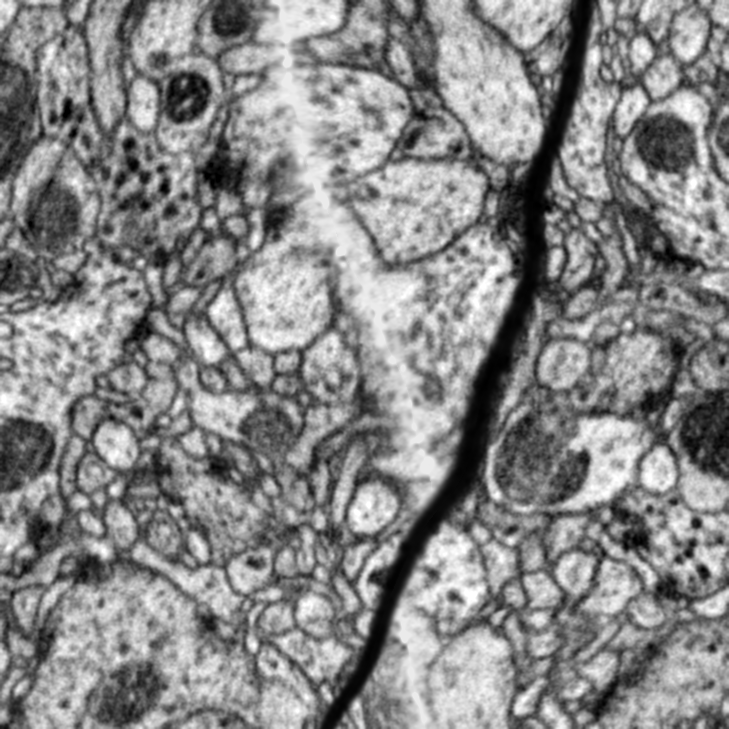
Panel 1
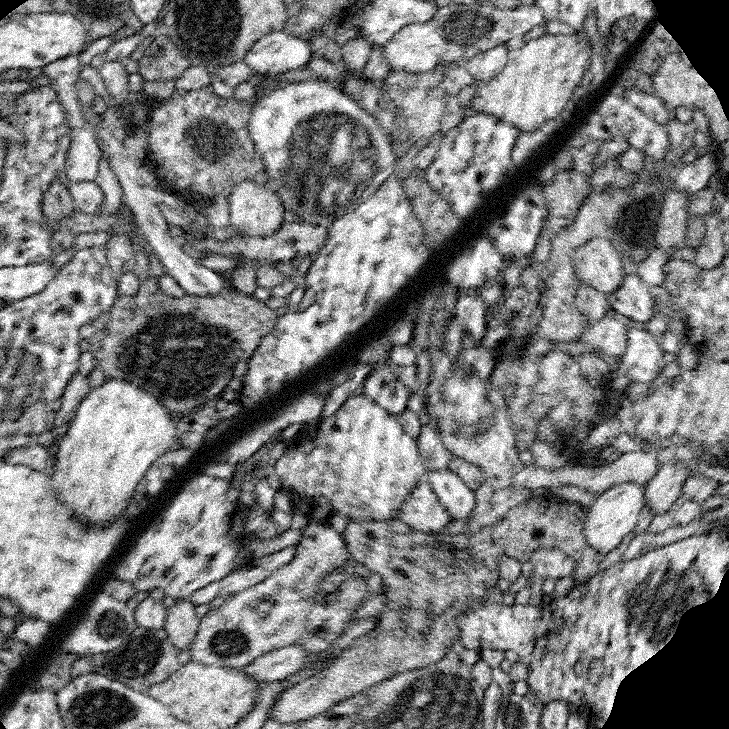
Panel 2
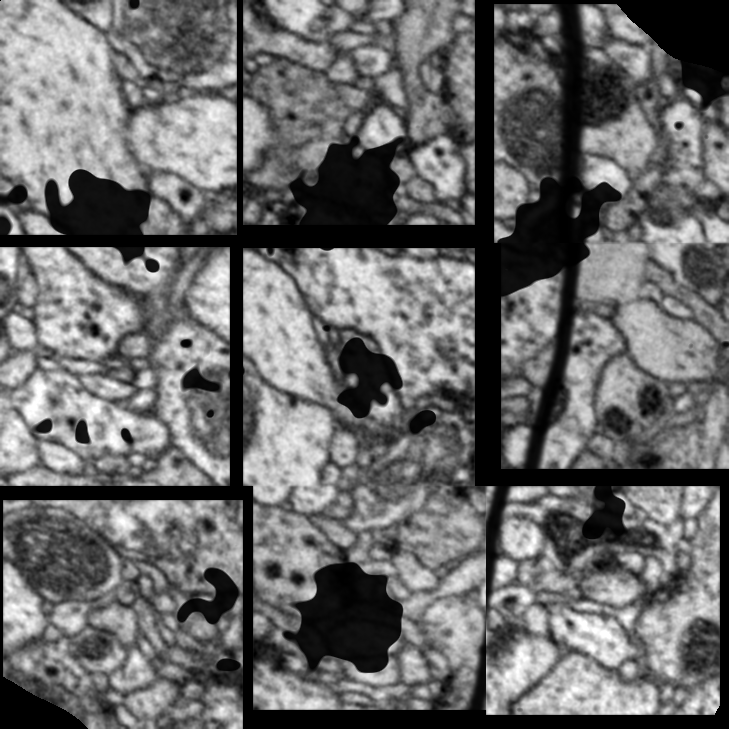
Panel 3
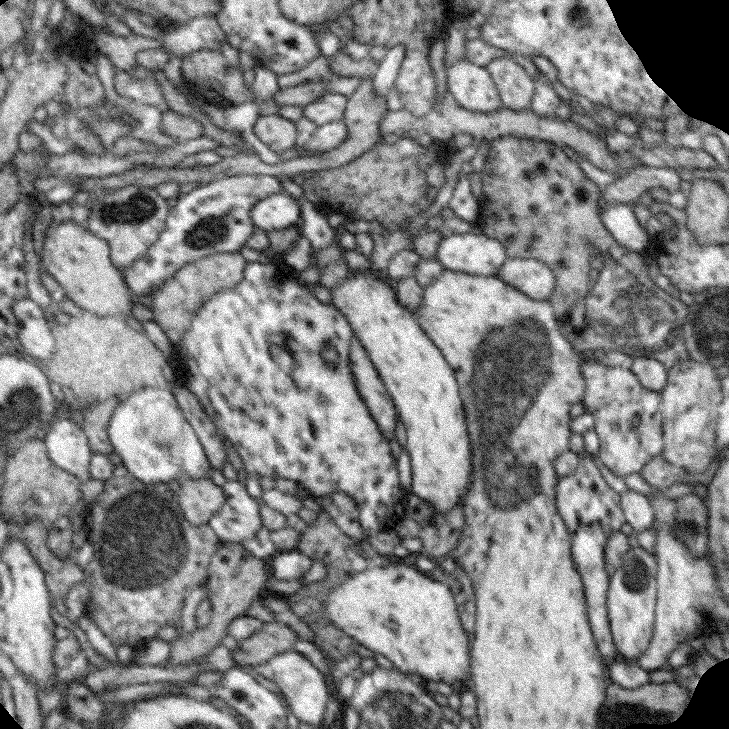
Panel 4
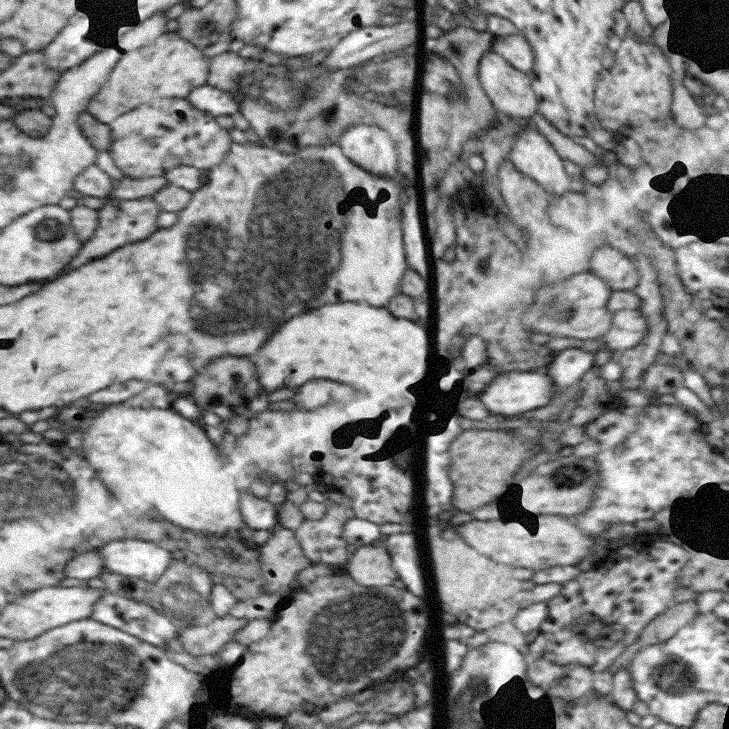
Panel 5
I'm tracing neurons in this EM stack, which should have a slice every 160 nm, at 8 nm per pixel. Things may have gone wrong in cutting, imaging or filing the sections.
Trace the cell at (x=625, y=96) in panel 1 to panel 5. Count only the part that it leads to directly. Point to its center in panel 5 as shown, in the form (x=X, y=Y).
(x=141, y=559)

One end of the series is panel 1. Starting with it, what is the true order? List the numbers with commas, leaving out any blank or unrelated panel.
1, 2, 3, 4, 5

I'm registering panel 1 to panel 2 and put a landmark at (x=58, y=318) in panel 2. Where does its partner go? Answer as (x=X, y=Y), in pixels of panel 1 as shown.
(x=575, y=137)

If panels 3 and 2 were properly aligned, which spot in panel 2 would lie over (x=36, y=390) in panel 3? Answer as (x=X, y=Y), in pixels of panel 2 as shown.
(x=217, y=636)

